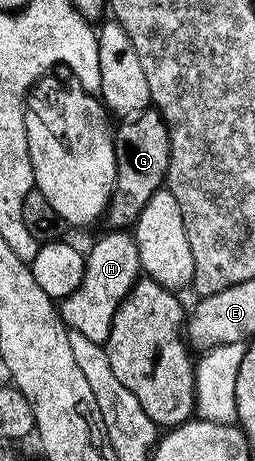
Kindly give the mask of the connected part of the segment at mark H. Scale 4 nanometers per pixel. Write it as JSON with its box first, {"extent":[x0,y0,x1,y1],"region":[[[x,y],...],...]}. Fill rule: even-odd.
{"extent":[59,229,142,344],"region":[[[110,229],[85,254],[85,271],[83,280],[71,296],[60,299],[59,313],[69,330],[79,332],[100,344],[109,339],[111,320],[115,320],[115,312],[119,304],[129,294],[129,289],[137,282],[142,273],[137,242],[132,233]]]}

